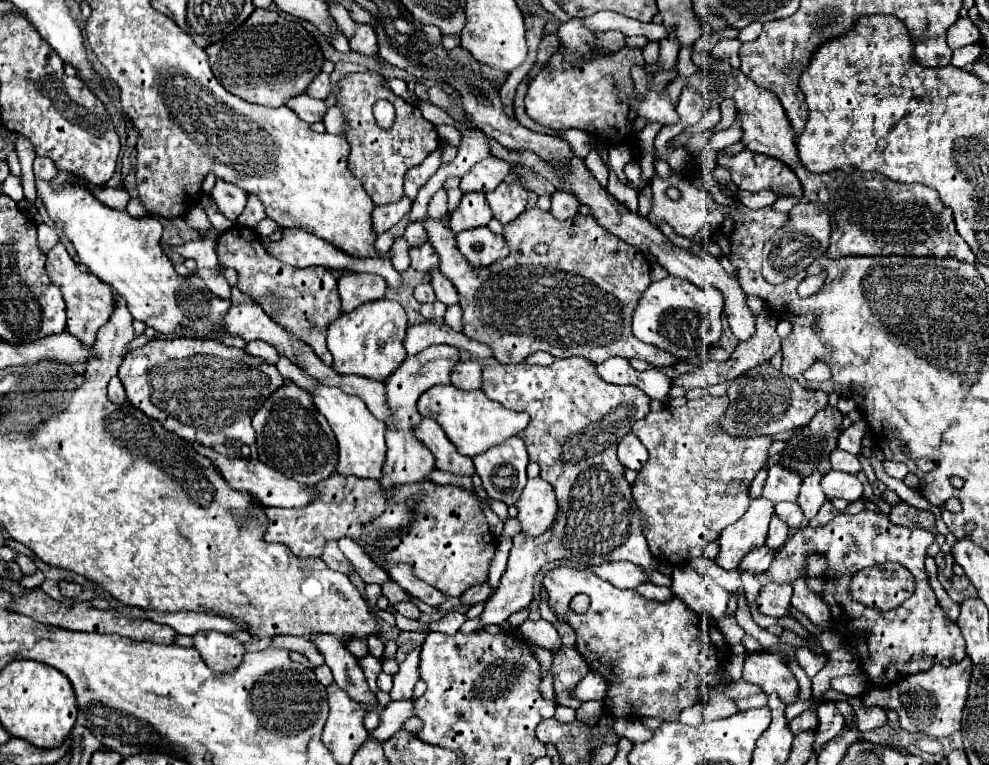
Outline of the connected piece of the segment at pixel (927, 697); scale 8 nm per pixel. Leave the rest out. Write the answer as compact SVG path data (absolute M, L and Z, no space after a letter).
M962 659L954 667L932 667L930 671L922 671L918 675L910 675L894 687L870 687L862 695L862 705L866 707L882 707L892 709L900 717L900 727L910 733L926 733L934 739L942 739L960 729L962 709L968 695L970 679L970 659Z

